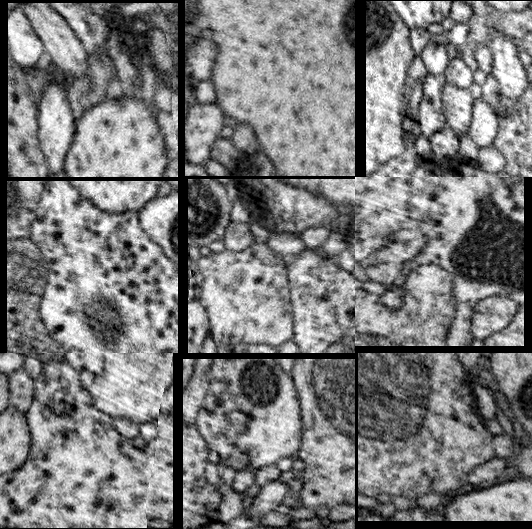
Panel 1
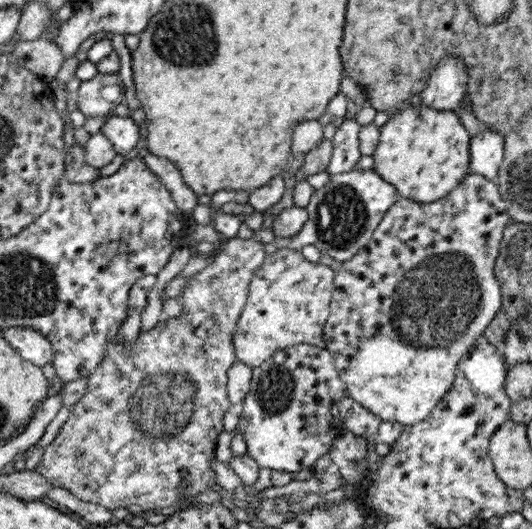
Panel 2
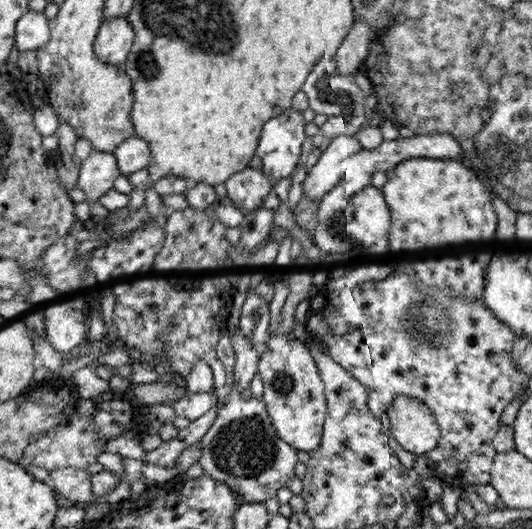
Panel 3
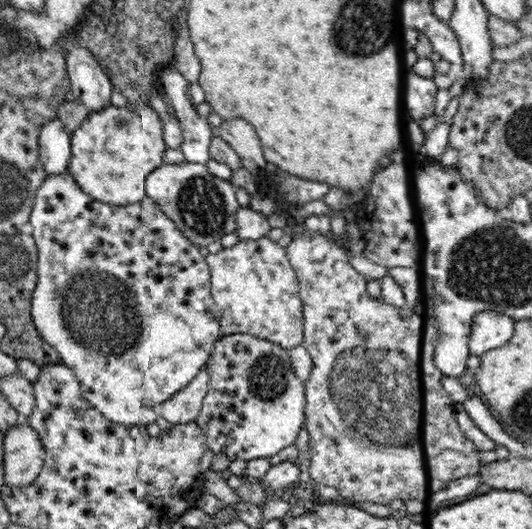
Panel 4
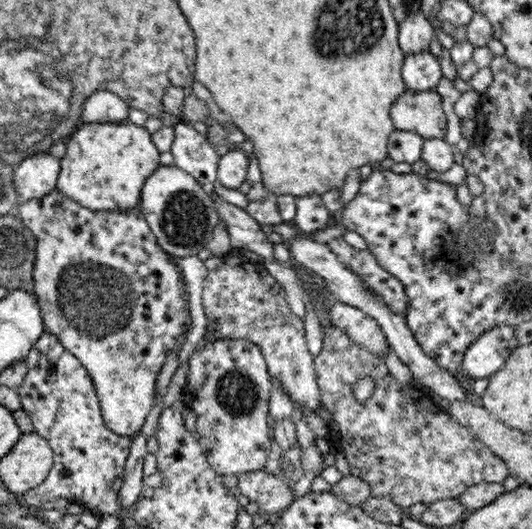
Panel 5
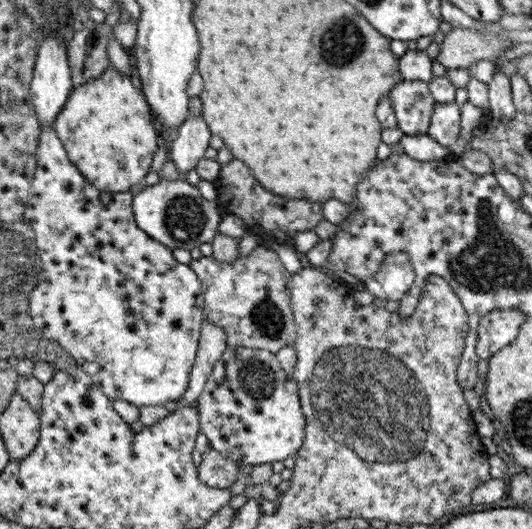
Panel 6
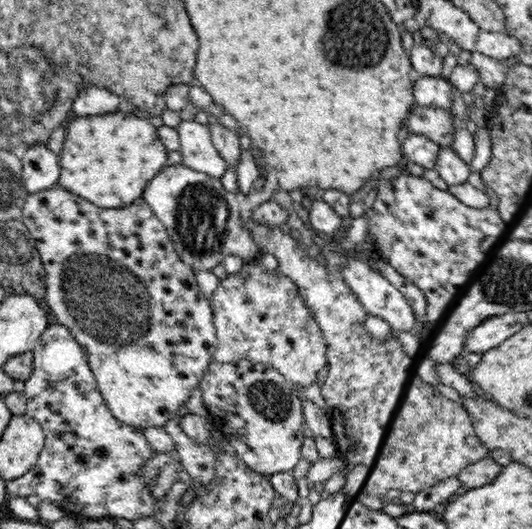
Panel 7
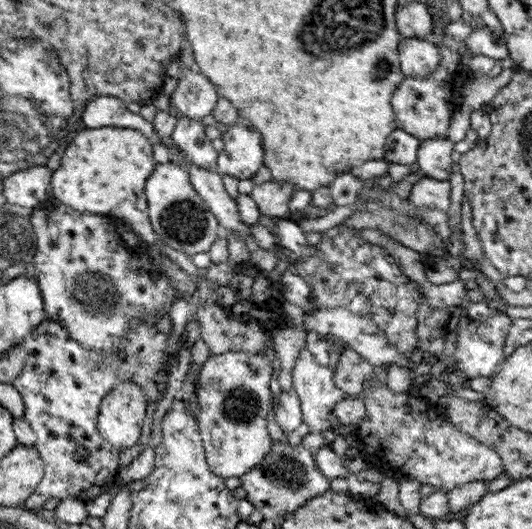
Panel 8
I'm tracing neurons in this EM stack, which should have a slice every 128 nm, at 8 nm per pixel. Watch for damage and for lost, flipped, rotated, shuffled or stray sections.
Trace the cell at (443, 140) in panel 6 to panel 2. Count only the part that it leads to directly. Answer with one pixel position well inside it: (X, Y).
(91, 103)

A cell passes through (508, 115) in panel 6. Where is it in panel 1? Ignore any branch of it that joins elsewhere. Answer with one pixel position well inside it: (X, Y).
(507, 68)

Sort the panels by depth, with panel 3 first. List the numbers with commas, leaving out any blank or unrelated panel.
3, 8, 5, 7, 2, 4, 1, 6

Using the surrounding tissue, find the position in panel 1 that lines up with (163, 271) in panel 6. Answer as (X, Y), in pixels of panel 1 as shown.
(165, 290)

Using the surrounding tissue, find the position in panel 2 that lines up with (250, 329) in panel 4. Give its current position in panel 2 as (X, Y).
(293, 339)

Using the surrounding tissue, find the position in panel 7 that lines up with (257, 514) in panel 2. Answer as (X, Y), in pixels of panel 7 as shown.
(295, 513)

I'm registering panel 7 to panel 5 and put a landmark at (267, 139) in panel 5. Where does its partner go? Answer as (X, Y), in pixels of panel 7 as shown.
(278, 132)

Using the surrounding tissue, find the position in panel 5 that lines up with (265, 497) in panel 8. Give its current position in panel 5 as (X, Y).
(256, 497)

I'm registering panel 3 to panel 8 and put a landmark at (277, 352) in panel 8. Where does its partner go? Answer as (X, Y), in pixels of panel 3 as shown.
(246, 331)

